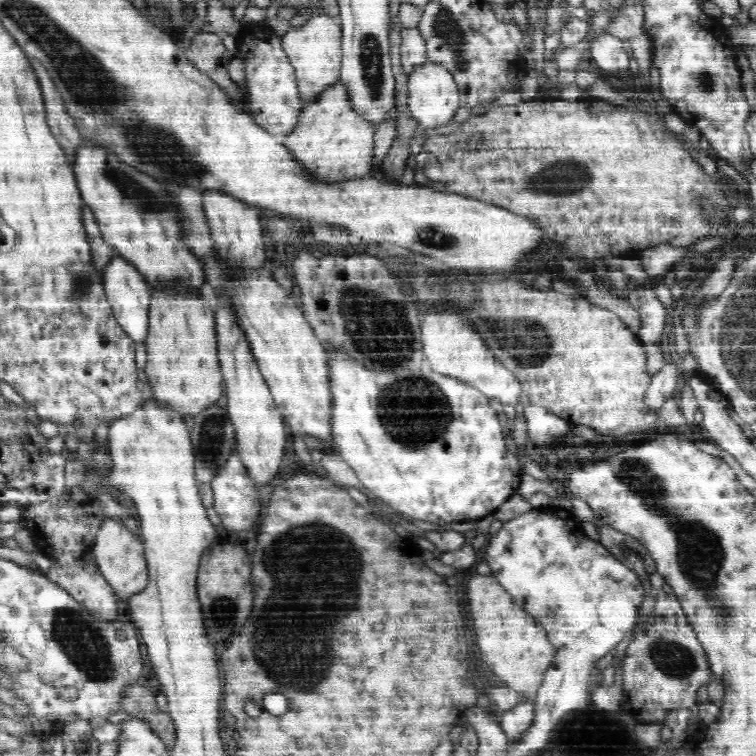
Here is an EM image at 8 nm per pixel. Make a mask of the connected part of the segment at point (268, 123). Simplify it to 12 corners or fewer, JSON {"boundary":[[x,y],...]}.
{"boundary":[[262,22],[236,38],[248,112],[283,138],[304,105],[281,37]]}

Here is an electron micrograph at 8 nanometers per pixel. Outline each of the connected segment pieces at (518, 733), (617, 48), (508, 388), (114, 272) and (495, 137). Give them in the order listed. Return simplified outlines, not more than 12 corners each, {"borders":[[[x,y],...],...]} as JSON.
{"borders":[[[526,699],[498,721],[510,744],[531,727],[534,704]],[[601,34],[589,50],[604,72],[630,67],[627,44]],[[452,312],[422,320],[422,351],[438,375],[502,405],[520,381]],[[126,259],[102,272],[122,331],[146,342],[151,290]],[[534,99],[429,136],[430,181],[569,259],[711,236],[642,108]]]}

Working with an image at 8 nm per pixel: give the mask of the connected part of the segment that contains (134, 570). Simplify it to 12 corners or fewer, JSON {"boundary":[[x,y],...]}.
{"boundary":[[106,522],[92,552],[118,600],[149,582],[145,547],[120,523]]}

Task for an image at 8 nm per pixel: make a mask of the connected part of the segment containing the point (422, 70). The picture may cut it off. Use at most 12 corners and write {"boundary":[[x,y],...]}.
{"boundary":[[426,62],[408,78],[408,107],[424,129],[453,120],[452,74]]}

